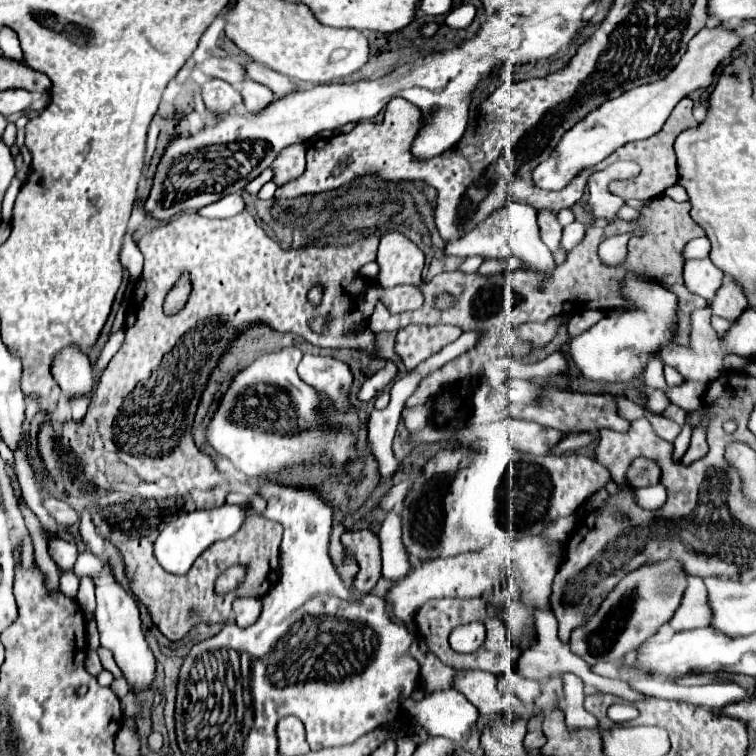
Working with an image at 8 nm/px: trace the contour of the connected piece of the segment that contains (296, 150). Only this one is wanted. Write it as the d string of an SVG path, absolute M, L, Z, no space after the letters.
M304 143L302 145L292 145L292 147L284 149L278 155L278 159L272 165L272 169L274 169L272 181L278 187L286 183L290 177L298 177L304 171L304 167L306 167L306 161L304 161L306 149L308 147Z

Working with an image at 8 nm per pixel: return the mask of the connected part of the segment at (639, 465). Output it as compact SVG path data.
M634 459L626 471L626 485L628 487L648 487L648 485L656 485L660 481L660 467L650 461L650 459Z

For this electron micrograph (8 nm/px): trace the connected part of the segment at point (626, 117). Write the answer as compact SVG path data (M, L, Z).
M712 25L712 27L702 29L698 35L694 35L690 39L686 55L682 57L678 67L674 67L674 71L666 79L630 89L624 95L602 103L602 107L598 107L586 119L582 119L578 125L574 125L562 137L558 147L552 151L550 159L540 163L534 169L534 175L532 175L534 183L548 191L562 189L562 187L566 187L566 183L570 183L574 179L574 175L580 169L604 161L608 155L612 155L624 143L640 141L640 139L648 139L648 137L656 135L662 129L662 125L666 123L666 119L670 117L672 107L682 97L690 95L692 91L702 89L702 87L706 89L714 79L714 71L726 59L732 57L732 53L740 47L740 43L742 43L742 39L732 29L726 29L722 25Z

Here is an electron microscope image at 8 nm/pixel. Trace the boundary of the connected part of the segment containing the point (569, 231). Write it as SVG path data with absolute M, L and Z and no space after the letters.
M574 221L574 223L563 227L562 245L560 247L568 253L568 251L572 251L582 241L582 237L584 237L584 225L580 221Z

